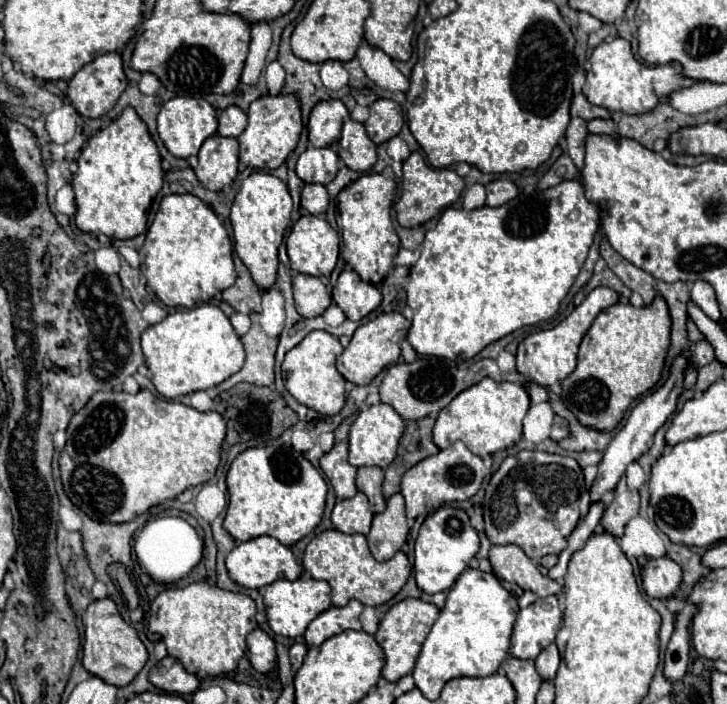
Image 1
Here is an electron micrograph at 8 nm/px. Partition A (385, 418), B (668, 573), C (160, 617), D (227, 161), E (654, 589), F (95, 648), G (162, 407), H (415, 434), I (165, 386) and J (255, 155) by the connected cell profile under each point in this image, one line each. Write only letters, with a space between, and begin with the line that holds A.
A
B E
C
D
F
G
H
I
J

